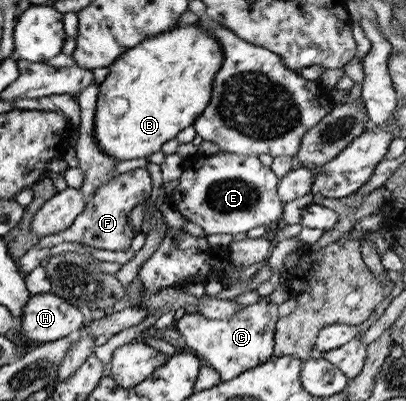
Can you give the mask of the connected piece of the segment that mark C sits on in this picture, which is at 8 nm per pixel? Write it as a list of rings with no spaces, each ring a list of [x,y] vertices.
[[[261,299],[259,302],[250,305],[244,305],[237,313],[234,313],[228,320],[207,320],[200,313],[184,313],[177,324],[175,330],[180,333],[186,346],[191,349],[195,356],[204,358],[206,364],[218,372],[220,382],[232,380],[237,374],[258,366],[273,355],[273,334],[276,322],[279,320],[276,313],[277,304]]]

